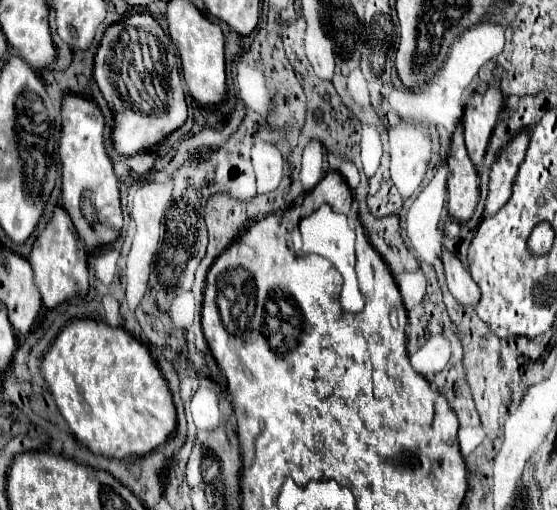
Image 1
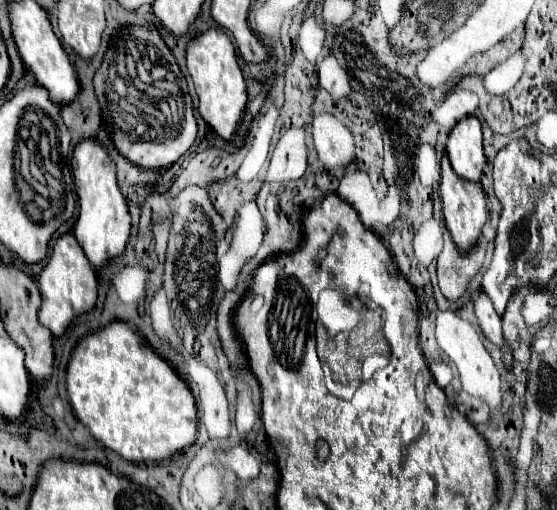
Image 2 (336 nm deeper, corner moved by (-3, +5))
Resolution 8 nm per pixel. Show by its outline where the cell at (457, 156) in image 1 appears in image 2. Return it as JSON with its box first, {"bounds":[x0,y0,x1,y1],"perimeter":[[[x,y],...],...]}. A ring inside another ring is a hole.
{"bounds":[440,153,488,251],"perimeter":[[[444,153],[442,157],[442,181],[440,181],[440,199],[442,199],[442,213],[444,213],[444,221],[446,227],[454,239],[454,243],[458,243],[460,251],[468,251],[480,237],[482,225],[488,221],[488,205],[486,205],[486,195],[482,191],[480,183],[472,183],[466,181],[462,177],[456,175],[456,171],[450,165],[448,155]]]}

